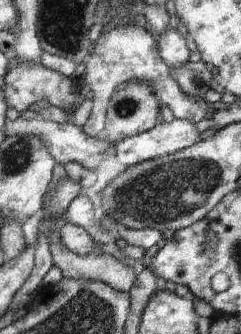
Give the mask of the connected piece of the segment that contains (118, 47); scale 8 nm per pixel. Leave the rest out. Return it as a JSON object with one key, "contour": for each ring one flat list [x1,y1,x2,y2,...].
{"contour":[[126,24,125,27,113,25,111,31,102,30,92,49,91,59,87,62,87,73,83,77,83,81,94,93,93,110,87,123,82,127,83,131,95,139,102,138,108,123,108,109,112,96,119,90,119,85,133,83,133,81,151,83,163,106,169,107,177,119,193,121,193,123,199,123,203,119,213,119,217,106,205,101,204,98,183,93,183,87,173,77,171,69,172,67,161,55,158,38,144,27]]}

